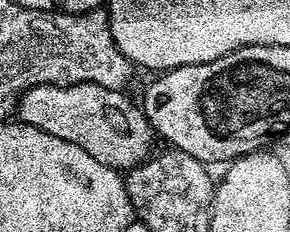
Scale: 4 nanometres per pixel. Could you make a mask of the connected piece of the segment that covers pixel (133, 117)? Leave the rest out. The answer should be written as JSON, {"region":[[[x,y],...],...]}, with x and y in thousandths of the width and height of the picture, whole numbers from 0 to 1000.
{"region":[[[266,358],[262,366],[131,366],[90,384],[69,414],[59,457],[59,504],[76,534],[128,547],[169,582],[197,582],[197,599],[224,599],[224,616],[266,616],[279,651],[307,651],[334,703],[362,703],[383,728],[434,737],[490,711],[524,672],[538,638],[541,578],[521,552],[503,496],[476,448],[438,422],[434,397],[348,375],[334,358]]]}

